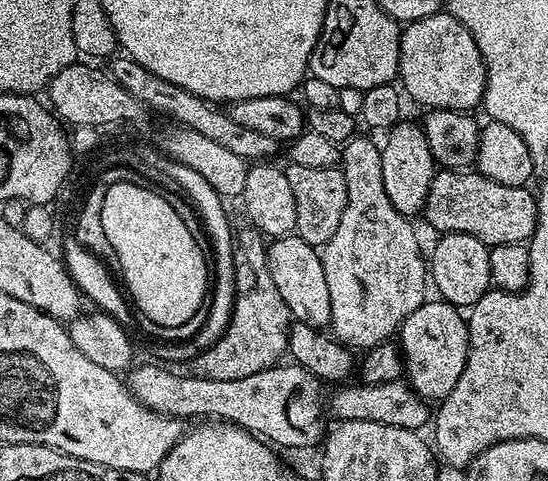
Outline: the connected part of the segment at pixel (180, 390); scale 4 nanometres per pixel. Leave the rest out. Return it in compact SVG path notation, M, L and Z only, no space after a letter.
M158 363L151 364L129 370L128 388L141 405L146 405L157 413L179 419L217 419L247 429L271 446L283 445L286 449L310 449L314 444L317 446L327 432L326 401L322 398L323 382L307 369L301 369L293 363L279 363L271 369L256 371L256 375L231 381L204 379L193 375L181 377L180 374L173 373L173 368Z

